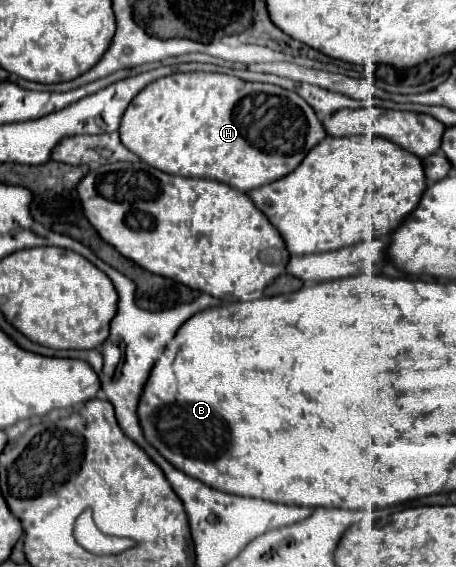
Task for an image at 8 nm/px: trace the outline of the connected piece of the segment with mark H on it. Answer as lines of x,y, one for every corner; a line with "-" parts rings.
173,73
147,85
123,113
119,127
123,145
145,163
169,175
221,181
249,193
289,175
305,155
327,137
311,105
295,91
269,83
249,83
221,73

